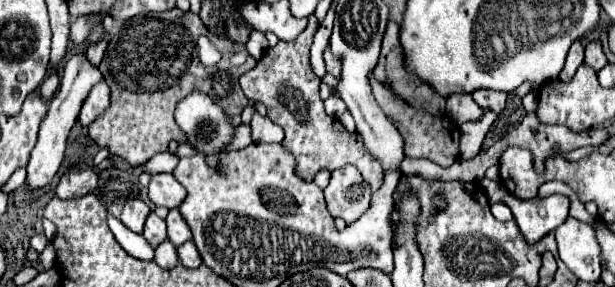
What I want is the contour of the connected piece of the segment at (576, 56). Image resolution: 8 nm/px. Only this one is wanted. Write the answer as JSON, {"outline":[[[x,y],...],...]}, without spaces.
{"outline":[[[573,42],[573,46],[569,48],[569,54],[567,54],[565,68],[561,70],[561,82],[569,82],[581,64],[583,64],[583,44]]]}

